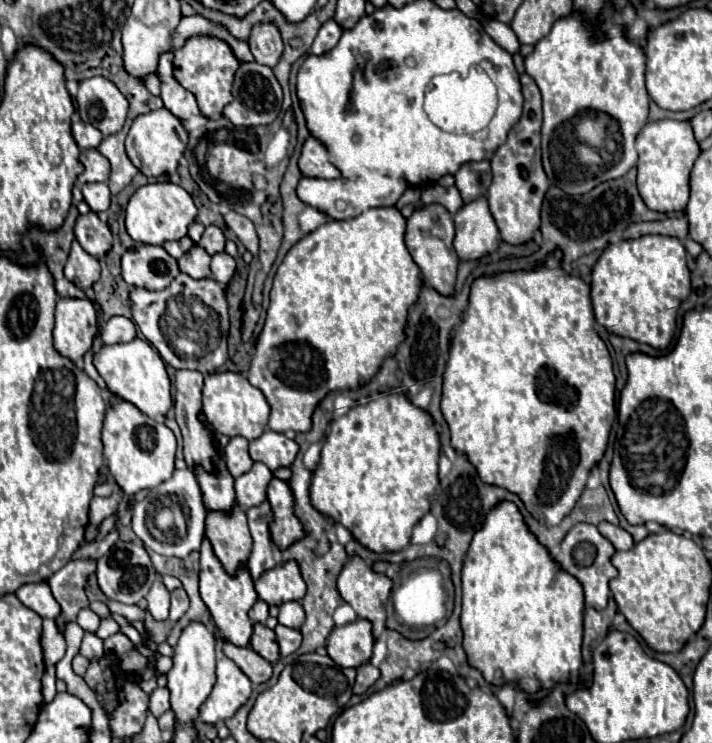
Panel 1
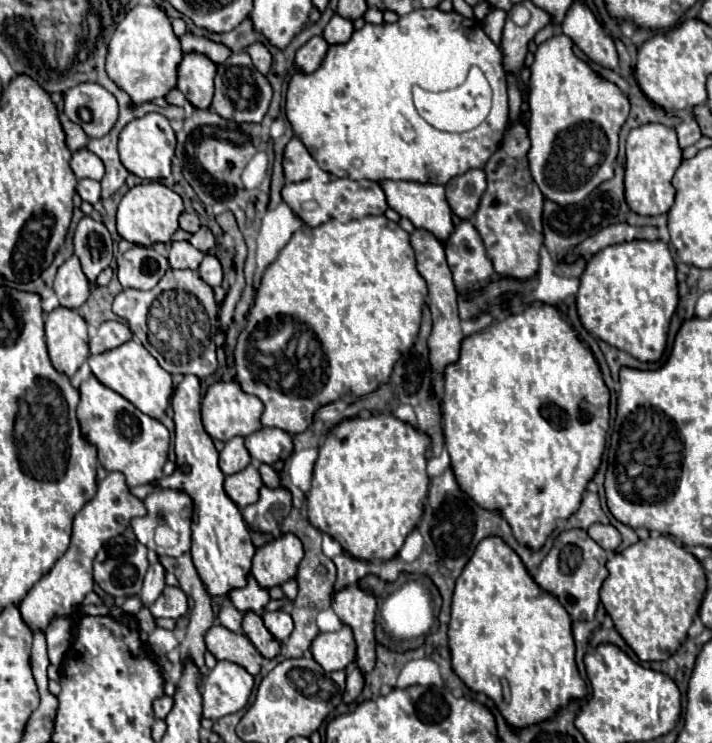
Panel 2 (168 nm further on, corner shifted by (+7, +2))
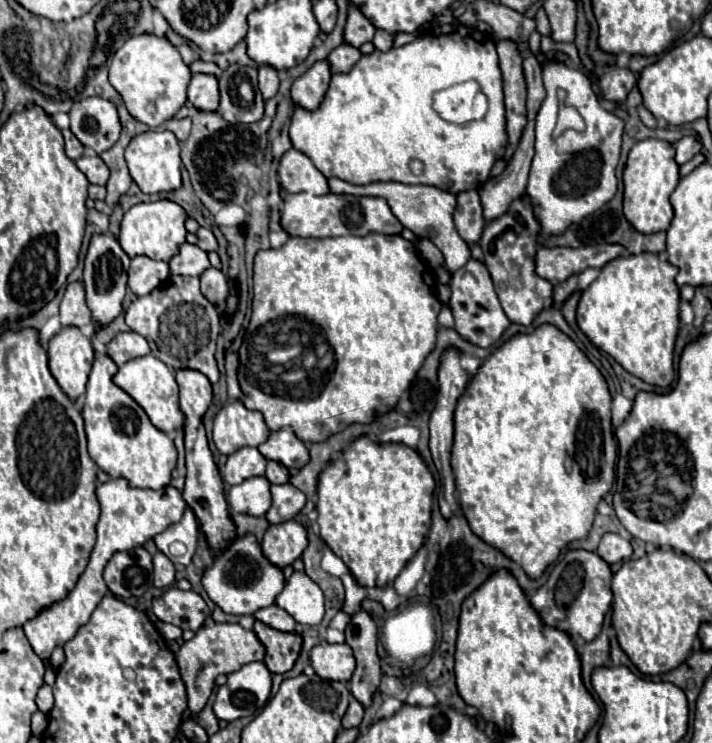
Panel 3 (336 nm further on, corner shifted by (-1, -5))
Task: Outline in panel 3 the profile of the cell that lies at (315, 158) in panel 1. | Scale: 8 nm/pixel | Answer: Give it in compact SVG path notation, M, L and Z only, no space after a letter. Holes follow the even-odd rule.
M289 149L283 153L277 169L277 177L281 187L287 193L313 193L313 195L325 195L329 193L327 177L311 163L311 159L297 149Z

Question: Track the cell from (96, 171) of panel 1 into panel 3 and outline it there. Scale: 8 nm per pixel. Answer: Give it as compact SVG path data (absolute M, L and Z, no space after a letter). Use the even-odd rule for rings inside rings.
M79 157L75 161L75 165L85 173L85 177L89 179L89 183L95 183L95 185L105 185L107 179L109 179L109 169L107 165L103 163L101 157Z

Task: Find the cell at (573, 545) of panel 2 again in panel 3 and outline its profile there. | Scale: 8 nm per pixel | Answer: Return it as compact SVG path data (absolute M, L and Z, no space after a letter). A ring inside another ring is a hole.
M583 549L565 553L565 557L555 563L547 583L529 599L545 625L565 631L571 639L583 641L593 641L599 635L611 601L613 595L609 565L597 553L589 553Z

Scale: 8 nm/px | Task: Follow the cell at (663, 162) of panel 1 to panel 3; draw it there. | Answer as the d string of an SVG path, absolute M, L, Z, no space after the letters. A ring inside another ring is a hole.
M645 139L631 147L627 155L627 163L623 169L623 215L625 219L639 231L639 233L659 233L667 231L673 219L673 207L669 203L669 195L679 183L679 165L675 163L675 149L673 145L659 141L659 139Z

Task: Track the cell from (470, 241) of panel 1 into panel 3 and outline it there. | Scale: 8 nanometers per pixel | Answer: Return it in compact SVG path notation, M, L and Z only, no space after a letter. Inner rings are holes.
M475 259L467 261L459 271L453 273L449 287L451 287L449 307L451 307L453 319L455 319L455 331L465 341L469 341L477 347L491 347L493 343L497 343L501 339L501 335L505 333L505 329L511 325L511 321L503 313L503 307L497 299L497 293L495 293L487 267Z

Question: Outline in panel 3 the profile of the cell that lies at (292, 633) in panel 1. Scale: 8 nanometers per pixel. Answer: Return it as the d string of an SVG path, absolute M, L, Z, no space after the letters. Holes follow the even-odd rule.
M269 605L269 609L259 609L255 617L259 617L263 623L277 627L281 631L295 631L293 617L289 617L289 613L285 613L285 609L281 609L279 605Z

